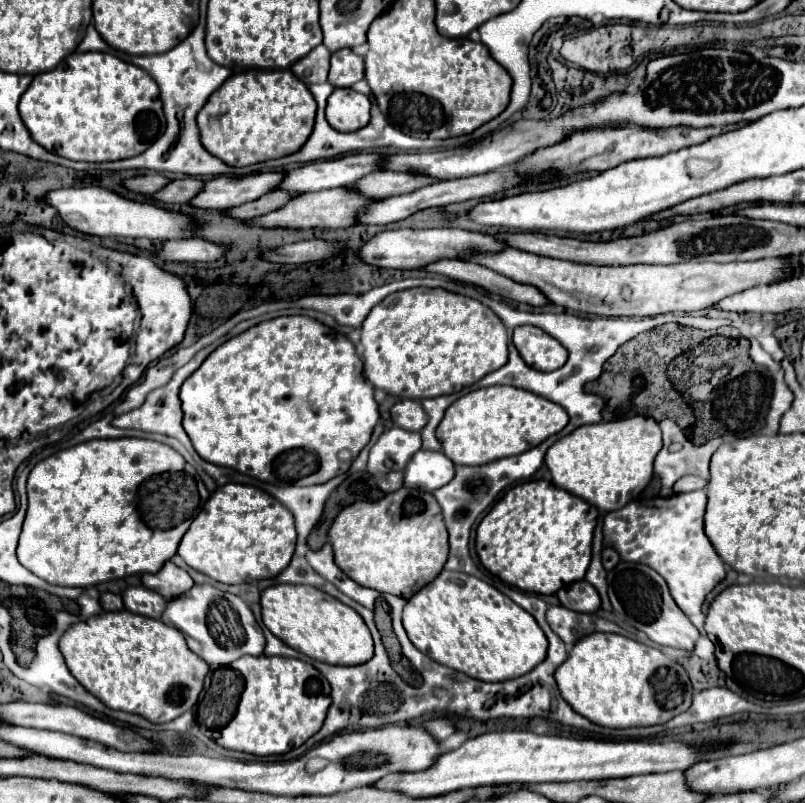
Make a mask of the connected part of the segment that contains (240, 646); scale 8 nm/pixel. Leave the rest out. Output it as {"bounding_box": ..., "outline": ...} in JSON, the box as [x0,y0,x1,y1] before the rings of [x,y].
{"bounding_box":[162,584,266,666],"outline":[[[210,584],[194,586],[190,588],[190,592],[168,600],[168,606],[162,614],[162,622],[178,628],[184,634],[188,648],[194,650],[208,664],[226,666],[238,660],[238,656],[260,656],[266,646],[264,634],[244,600],[234,594],[222,592]]]}

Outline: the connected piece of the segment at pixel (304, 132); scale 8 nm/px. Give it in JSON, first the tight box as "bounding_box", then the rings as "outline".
{"bounding_box":[198,70,316,166],"outline":[[[290,70],[232,74],[198,114],[202,146],[230,166],[250,166],[288,156],[308,140],[314,128],[316,100]]]}

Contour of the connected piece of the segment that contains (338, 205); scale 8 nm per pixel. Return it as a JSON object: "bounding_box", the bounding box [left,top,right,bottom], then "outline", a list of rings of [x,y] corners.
{"bounding_box":[246,188,370,230],"outline":[[[332,188],[332,190],[320,190],[320,192],[308,192],[300,194],[298,200],[290,200],[282,208],[268,212],[264,216],[252,218],[246,222],[246,226],[260,226],[260,228],[292,228],[292,230],[308,230],[308,228],[346,228],[352,226],[356,214],[370,204],[370,198],[350,194],[344,188]]]}

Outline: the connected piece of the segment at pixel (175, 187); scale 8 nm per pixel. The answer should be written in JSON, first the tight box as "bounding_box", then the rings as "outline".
{"bounding_box":[150,178,204,204],"outline":[[[184,178],[184,180],[174,180],[170,182],[170,186],[166,184],[162,190],[158,190],[156,194],[150,196],[150,200],[156,200],[156,202],[164,202],[164,204],[184,204],[188,200],[192,200],[200,188],[204,186],[202,180],[198,178]]]}

